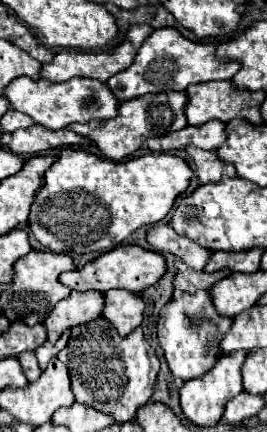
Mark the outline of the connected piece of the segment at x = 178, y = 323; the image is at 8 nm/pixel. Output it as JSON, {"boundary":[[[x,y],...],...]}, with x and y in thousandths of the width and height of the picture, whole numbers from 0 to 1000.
{"boundary":[[[745,671],[730,681],[678,681],[670,690],[640,694],[603,718],[596,745],[588,745],[596,801],[618,815],[618,833],[633,843],[640,866],[678,880],[715,880],[790,856],[790,847],[820,824],[820,792],[858,769],[865,745],[873,745],[865,736],[820,731],[805,722],[783,676],[768,671]]]}

